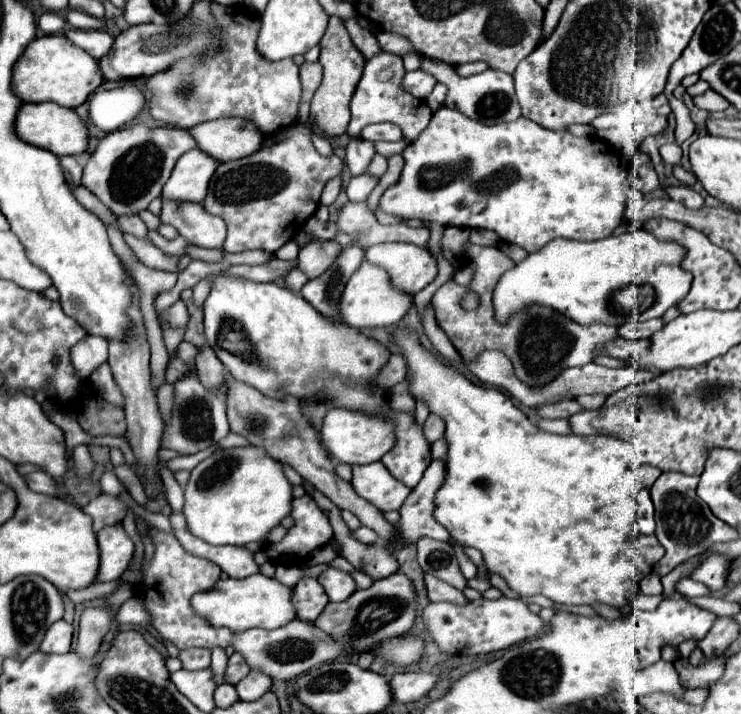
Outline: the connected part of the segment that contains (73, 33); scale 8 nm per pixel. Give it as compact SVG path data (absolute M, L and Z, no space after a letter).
M68 29L66 37L78 45L80 49L84 49L86 53L90 53L94 59L102 59L114 45L114 37L108 35L106 31L82 31L82 29Z

